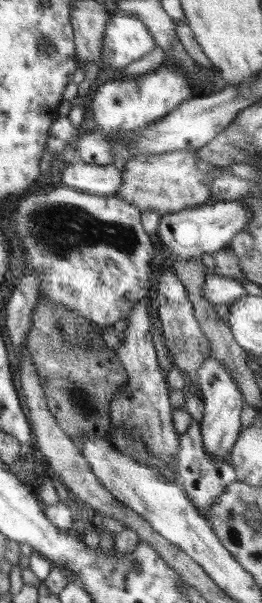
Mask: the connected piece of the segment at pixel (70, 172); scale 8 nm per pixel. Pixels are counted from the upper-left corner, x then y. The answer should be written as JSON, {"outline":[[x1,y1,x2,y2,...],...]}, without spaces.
{"outline":[[77,160,60,170,62,183,78,191,96,195,116,195,122,187,122,172,118,164,107,166,85,164]]}

